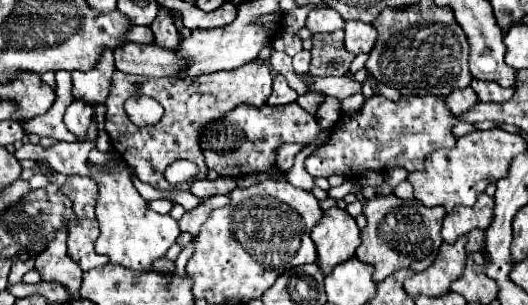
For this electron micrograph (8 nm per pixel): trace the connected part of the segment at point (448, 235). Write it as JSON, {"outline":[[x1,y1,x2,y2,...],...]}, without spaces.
{"outline":[[481,193,473,207,457,207,453,213,447,213,443,219,443,229,441,229,443,241,453,243,475,229,485,231,491,225,493,205,495,205,493,199,487,193]]}

